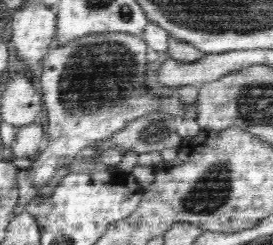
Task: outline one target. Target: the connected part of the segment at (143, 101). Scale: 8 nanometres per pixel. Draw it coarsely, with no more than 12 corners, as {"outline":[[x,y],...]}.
{"outline":[[89,33],[43,58],[47,148],[18,204],[49,198],[84,147],[196,102],[145,86],[142,35]]}

